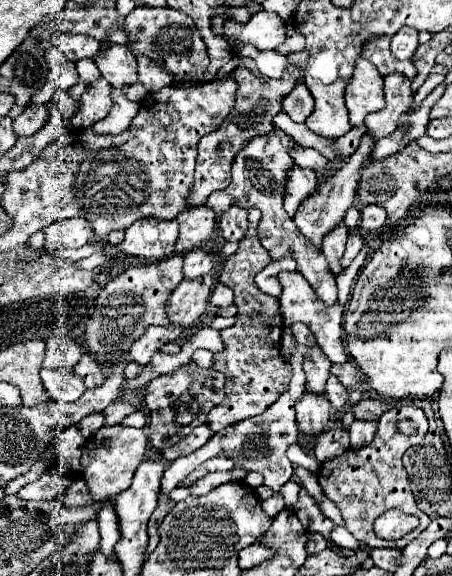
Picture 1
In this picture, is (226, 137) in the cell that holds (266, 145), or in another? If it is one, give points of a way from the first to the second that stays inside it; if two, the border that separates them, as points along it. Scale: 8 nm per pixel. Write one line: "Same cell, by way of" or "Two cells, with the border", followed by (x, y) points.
Two cells, with the border (216, 191), (224, 190), (230, 186), (232, 182), (231, 166), (241, 148), (247, 146), (256, 137), (271, 134), (272, 131), (275, 131), (275, 128)

